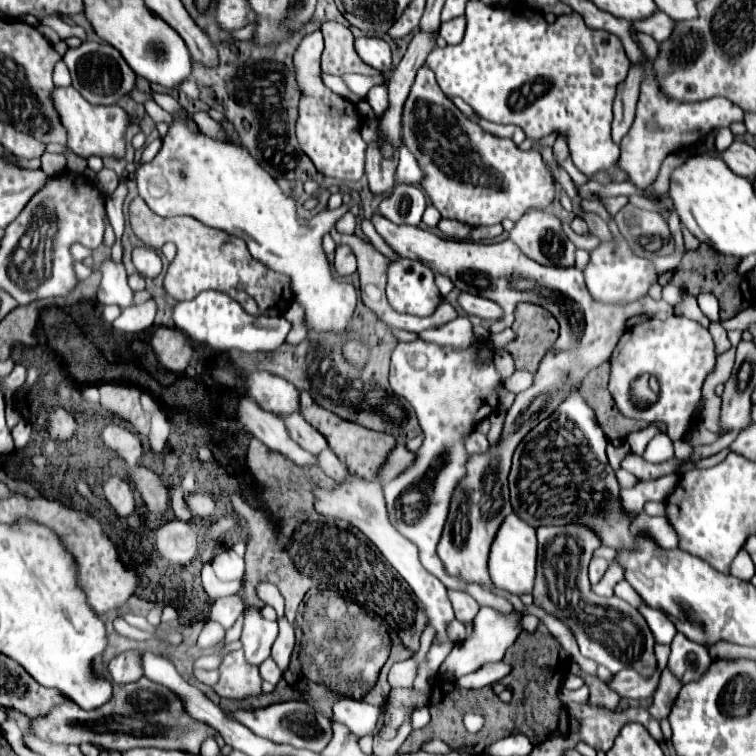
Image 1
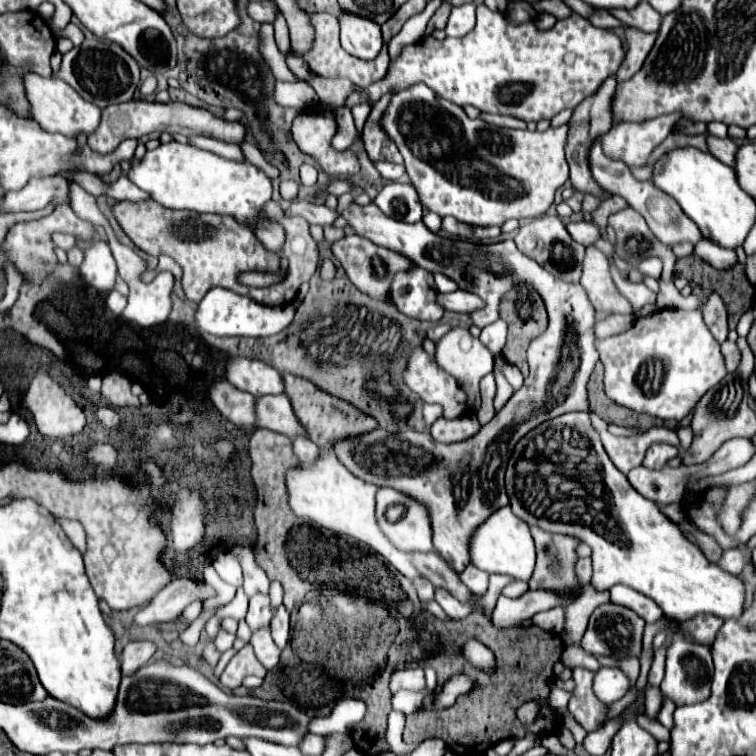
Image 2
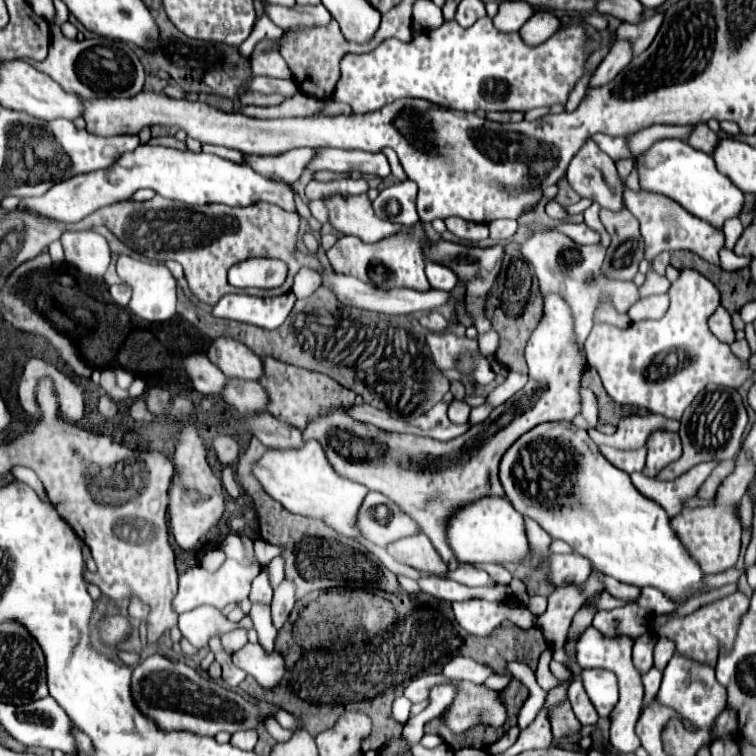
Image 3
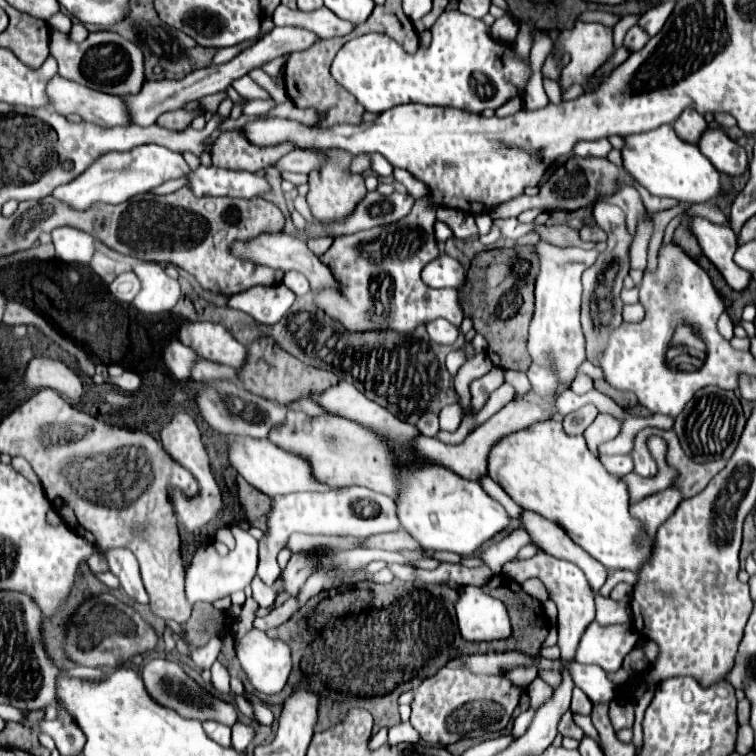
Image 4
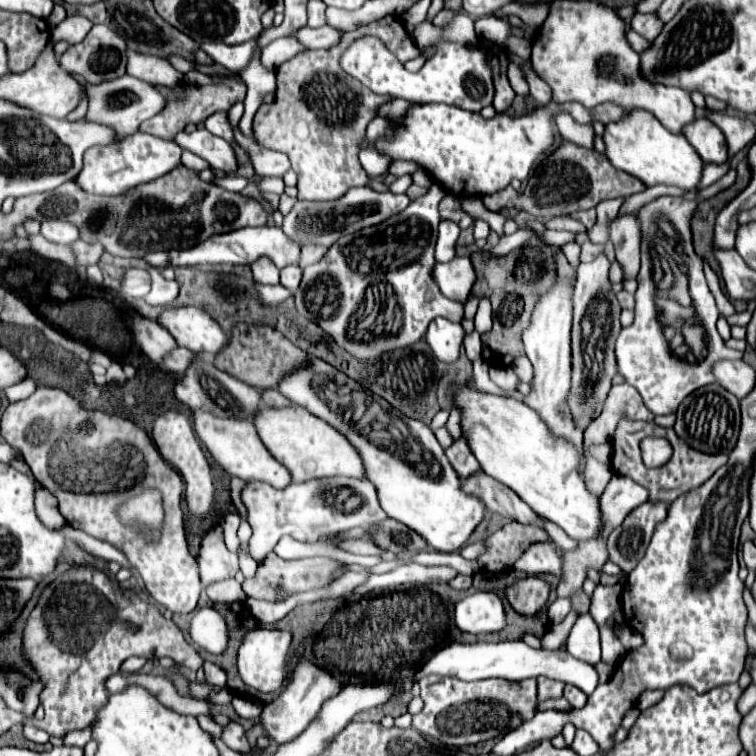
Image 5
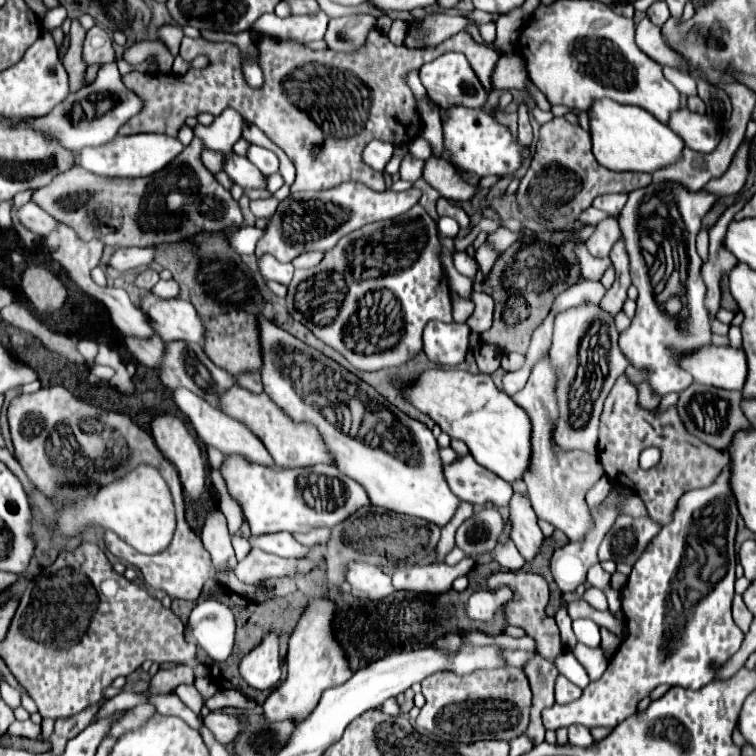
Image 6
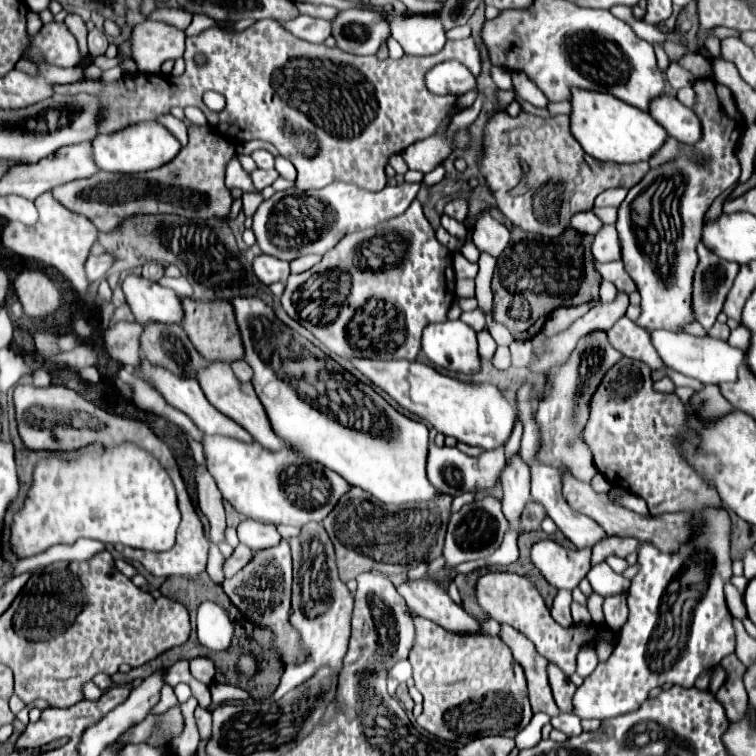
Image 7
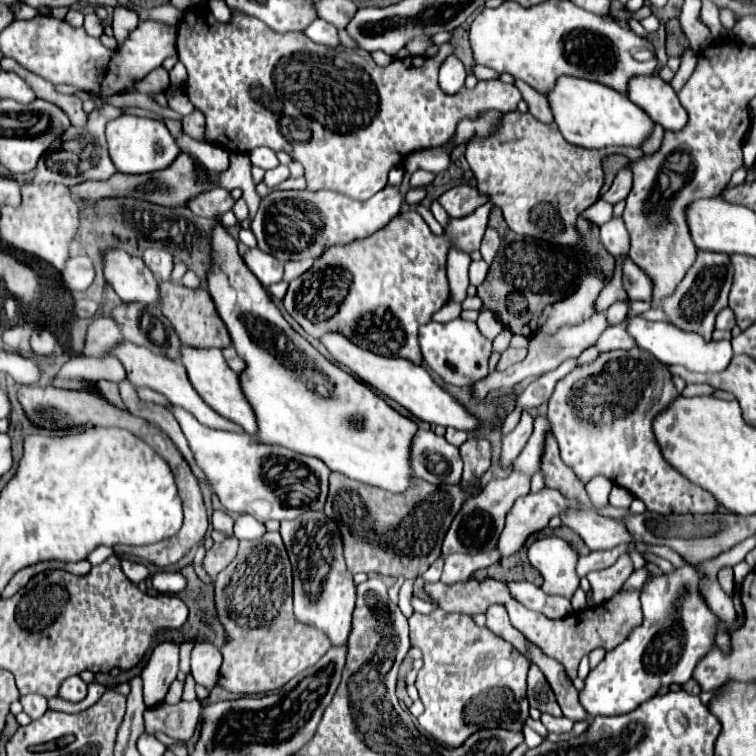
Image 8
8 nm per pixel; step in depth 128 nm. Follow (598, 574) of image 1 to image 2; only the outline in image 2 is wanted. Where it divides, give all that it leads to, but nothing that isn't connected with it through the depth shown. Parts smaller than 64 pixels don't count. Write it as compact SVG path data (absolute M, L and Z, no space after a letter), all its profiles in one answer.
M580 558L578 564L576 564L576 572L578 572L580 582L588 584L590 576L592 576L592 560L590 558Z

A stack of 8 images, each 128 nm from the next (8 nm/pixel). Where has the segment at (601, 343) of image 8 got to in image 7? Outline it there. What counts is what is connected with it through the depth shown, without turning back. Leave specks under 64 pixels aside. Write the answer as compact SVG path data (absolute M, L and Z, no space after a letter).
M622 316L610 330L608 330L608 338L610 344L622 352L626 358L632 360L642 360L644 364L648 364L652 370L664 368L664 364L660 362L660 356L654 352L654 346L650 344L650 336L648 332L644 332L642 328L638 328L632 320L628 320L626 316Z

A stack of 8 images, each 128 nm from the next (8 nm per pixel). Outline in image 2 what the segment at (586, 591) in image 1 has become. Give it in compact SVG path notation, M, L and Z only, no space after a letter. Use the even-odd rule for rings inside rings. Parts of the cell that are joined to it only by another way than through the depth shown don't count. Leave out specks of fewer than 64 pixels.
M532 526L536 542L536 570L530 578L530 590L552 590L558 594L570 594L580 588L576 576L576 548L580 540L574 536L562 536ZM612 602L600 604L590 616L590 622L588 622L588 628L580 646L588 654L596 654L596 656L614 656L616 660L624 660L626 656L640 658L644 624L646 622L630 608L622 608L620 604L612 604ZM646 684L646 688L644 688L644 702L646 702L646 716L656 720L656 714L658 714L658 710L662 706L662 692L660 692L660 688L656 688L652 684Z

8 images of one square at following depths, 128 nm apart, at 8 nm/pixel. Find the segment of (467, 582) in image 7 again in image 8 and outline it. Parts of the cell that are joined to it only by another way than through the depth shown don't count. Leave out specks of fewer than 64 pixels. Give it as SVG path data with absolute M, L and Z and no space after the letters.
M530 540L518 550L518 554L502 558L500 562L486 568L486 572L482 570L482 578L490 574L488 578L496 578L496 580L502 580L502 582L532 582L534 586L540 586L542 576L536 568L530 566L530 562L526 558L528 544L530 544Z

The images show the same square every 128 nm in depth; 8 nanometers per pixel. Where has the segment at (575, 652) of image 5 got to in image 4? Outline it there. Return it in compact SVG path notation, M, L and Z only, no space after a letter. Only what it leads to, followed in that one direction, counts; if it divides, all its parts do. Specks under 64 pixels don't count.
M592 622L578 646L576 662L596 664L606 672L618 672L626 654L636 646L640 634L632 624L614 624L608 628Z

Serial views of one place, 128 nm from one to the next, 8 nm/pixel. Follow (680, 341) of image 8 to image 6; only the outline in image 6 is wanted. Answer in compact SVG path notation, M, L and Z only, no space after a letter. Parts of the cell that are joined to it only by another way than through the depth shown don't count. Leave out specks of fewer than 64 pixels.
M708 346L684 356L680 366L700 384L738 392L744 388L748 376L748 364L742 348Z

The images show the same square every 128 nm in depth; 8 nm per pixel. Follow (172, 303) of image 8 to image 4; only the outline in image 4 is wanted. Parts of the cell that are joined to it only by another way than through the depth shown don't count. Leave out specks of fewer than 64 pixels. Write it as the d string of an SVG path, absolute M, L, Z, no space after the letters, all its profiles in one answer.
M260 338L248 346L248 360L246 360L246 366L240 370L240 380L242 380L242 386L252 394L278 402L280 406L290 406L300 398L310 398L312 394L318 394L338 384L336 374L300 364L294 356L280 350L270 338Z

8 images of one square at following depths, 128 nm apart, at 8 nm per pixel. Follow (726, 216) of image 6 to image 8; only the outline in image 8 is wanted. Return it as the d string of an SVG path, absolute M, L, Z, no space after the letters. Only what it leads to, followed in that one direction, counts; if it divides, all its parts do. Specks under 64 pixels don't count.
M700 250L696 256L696 262L686 272L682 284L678 284L676 292L662 302L662 310L674 322L674 326L688 332L698 332L706 340L710 340L718 312L728 306L728 292L732 286L732 276L734 276L734 266L730 262L730 256Z

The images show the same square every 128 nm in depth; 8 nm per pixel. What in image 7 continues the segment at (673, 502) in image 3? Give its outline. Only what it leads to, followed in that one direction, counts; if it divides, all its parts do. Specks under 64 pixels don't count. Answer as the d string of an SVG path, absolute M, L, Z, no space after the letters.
M606 536L592 548L592 564L604 562L606 556L620 556L626 558L628 554L636 552L640 546L638 538L622 538L622 536Z

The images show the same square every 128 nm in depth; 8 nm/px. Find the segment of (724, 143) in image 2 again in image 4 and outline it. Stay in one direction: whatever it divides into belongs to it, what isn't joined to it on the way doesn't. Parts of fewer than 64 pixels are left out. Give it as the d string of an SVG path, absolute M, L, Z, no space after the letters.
M684 110L682 116L674 122L674 130L676 130L678 138L682 138L684 142L698 144L702 134L708 130L708 124L706 124L704 116L698 114L696 110Z

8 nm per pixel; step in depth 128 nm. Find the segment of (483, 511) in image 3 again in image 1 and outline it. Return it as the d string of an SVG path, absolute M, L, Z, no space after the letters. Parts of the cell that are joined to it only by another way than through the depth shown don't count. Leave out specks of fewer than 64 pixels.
M510 514L500 530L498 536L492 544L490 550L490 576L494 580L494 584L514 596L522 596L522 594L532 594L534 588L534 572L536 572L536 550L538 550L538 542L536 542L536 528L526 524L522 518L518 518L516 514Z

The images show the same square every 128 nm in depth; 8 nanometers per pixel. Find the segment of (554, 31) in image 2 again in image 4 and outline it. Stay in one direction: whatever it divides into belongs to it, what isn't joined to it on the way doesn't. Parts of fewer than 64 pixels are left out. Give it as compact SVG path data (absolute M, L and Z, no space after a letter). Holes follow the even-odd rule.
M444 10L430 32L432 32L430 46L420 48L414 54L408 54L396 40L392 40L386 34L366 34L362 38L354 38L340 48L332 62L330 72L334 80L338 80L338 84L342 84L342 88L346 88L358 100L358 104L372 114L384 112L392 106L406 102L448 106L480 114L486 108L496 110L514 96L522 96L526 92L528 80L532 78L530 58L518 56L510 44L492 38L490 26L486 26L482 20L460 14L458 10ZM552 50L552 52L546 56L546 60L544 60L544 64L542 64L542 76L544 76L544 78L548 78L548 80L554 80L554 82L558 82L558 84L560 84L562 66L566 66L570 58L568 58L566 54L558 56L556 52L558 52L558 50Z

